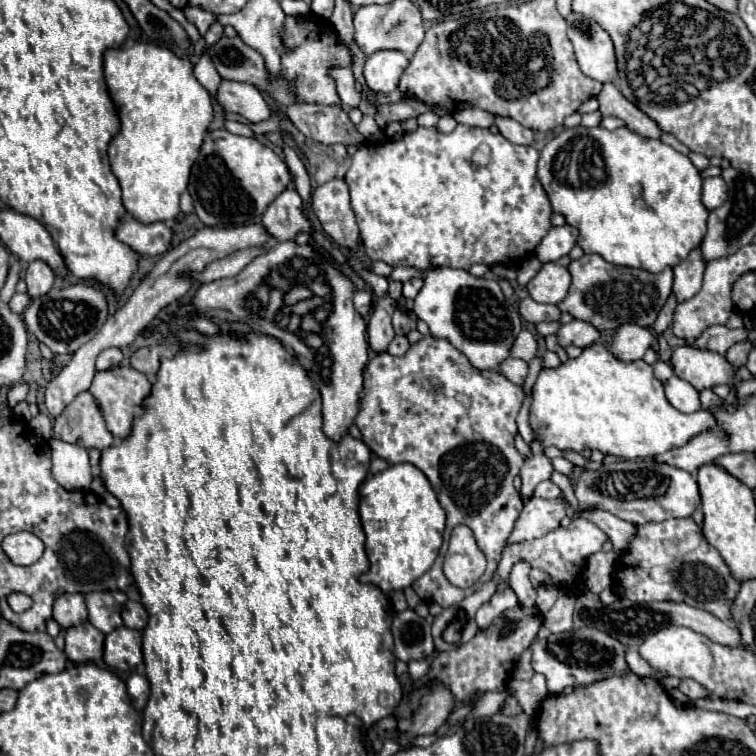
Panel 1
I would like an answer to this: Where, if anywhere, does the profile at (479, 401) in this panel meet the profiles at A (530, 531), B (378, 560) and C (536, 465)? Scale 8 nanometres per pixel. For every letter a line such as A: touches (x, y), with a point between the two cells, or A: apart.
A: touches (514, 523)
B: touches (429, 483)
C: touches (521, 466)

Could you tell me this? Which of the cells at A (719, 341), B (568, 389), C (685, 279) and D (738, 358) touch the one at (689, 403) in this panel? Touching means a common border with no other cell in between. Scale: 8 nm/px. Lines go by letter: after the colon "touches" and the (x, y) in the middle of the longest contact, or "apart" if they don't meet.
A: apart
B: touches (673, 405)
C: apart
D: apart

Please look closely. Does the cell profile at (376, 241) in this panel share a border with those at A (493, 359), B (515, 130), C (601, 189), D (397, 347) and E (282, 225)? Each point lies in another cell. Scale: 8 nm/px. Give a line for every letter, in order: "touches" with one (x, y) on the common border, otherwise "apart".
A: touches (447, 266)
B: touches (513, 142)
C: touches (541, 183)
D: apart
E: apart

